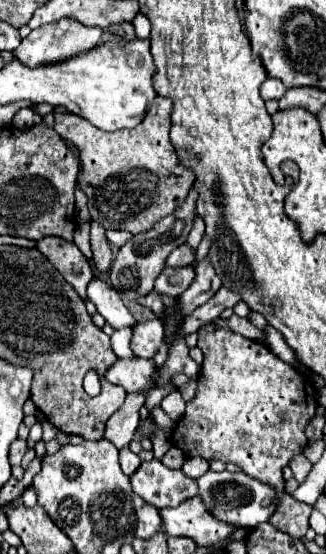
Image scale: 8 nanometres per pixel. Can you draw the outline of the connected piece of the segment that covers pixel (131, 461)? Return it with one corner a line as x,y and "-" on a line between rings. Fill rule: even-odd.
123,448
123,450
119,452
119,464
121,464
121,470
123,470
127,476
131,476
131,474
139,468
141,460
139,460
139,456
133,454
129,448

